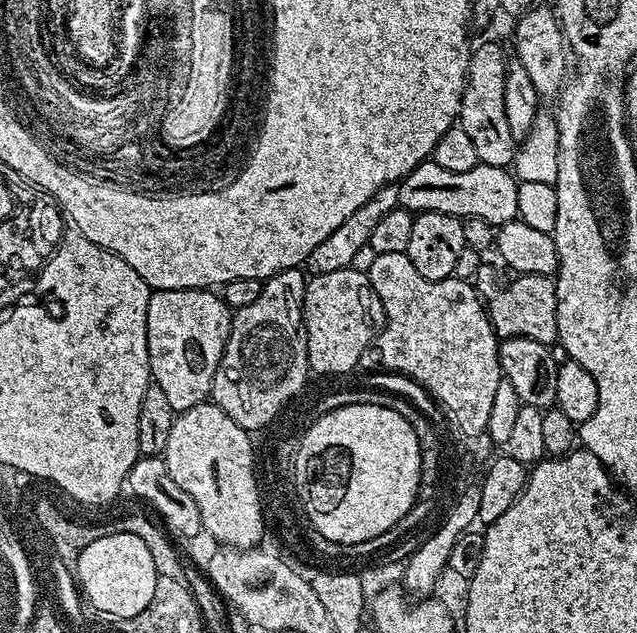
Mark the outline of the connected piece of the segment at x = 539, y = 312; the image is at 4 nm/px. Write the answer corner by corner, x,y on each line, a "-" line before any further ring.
482,264
478,268
476,287
482,297
486,311
490,314
490,324
499,338
523,336
532,338
541,344
553,345
558,339
558,323
556,322
556,290
557,283
551,277
540,274
514,274
507,284
502,284
498,272
490,264

